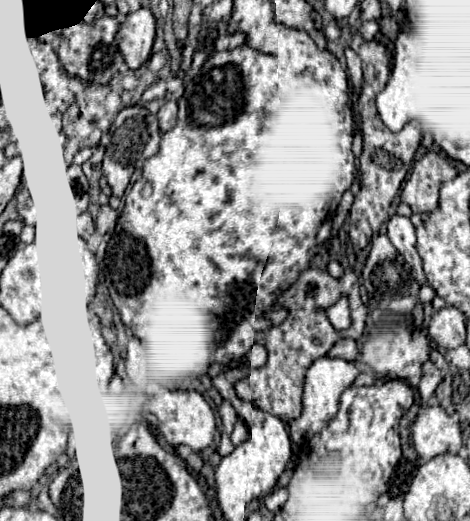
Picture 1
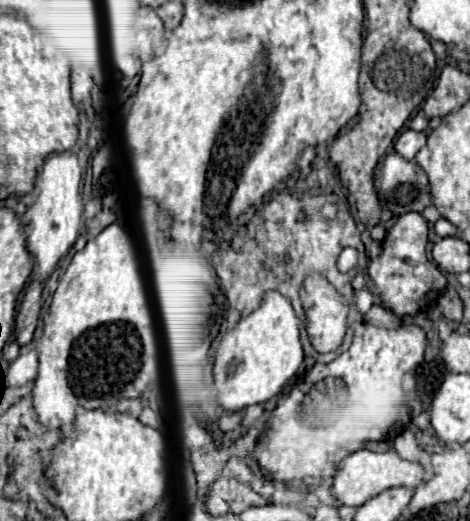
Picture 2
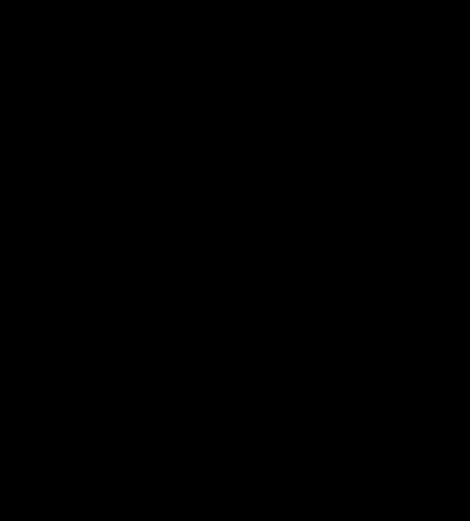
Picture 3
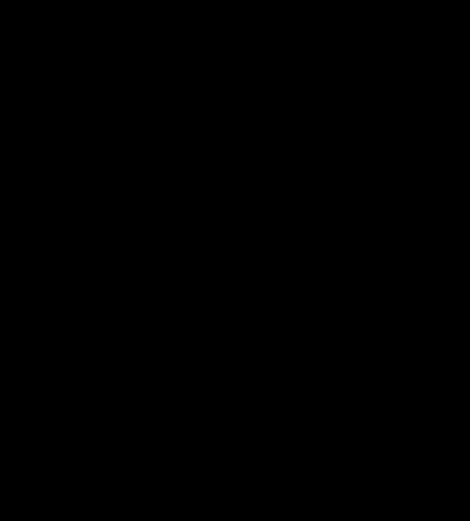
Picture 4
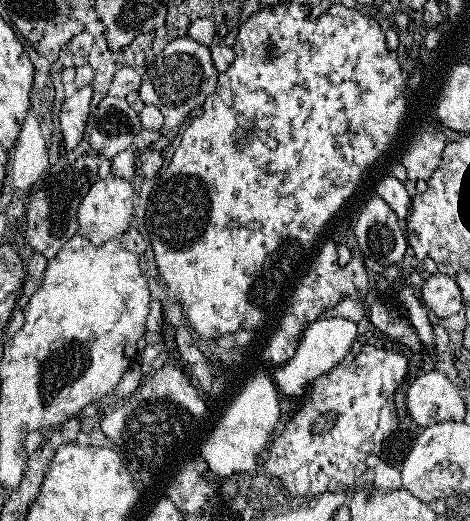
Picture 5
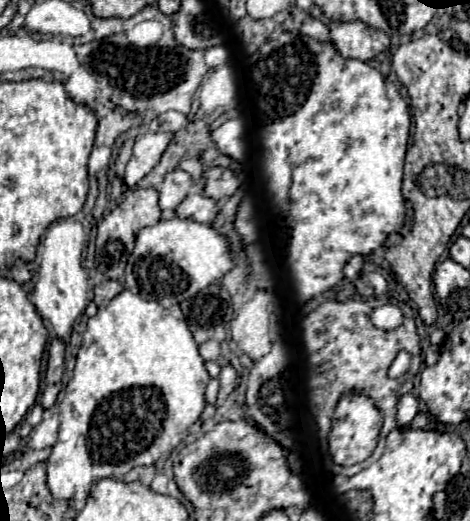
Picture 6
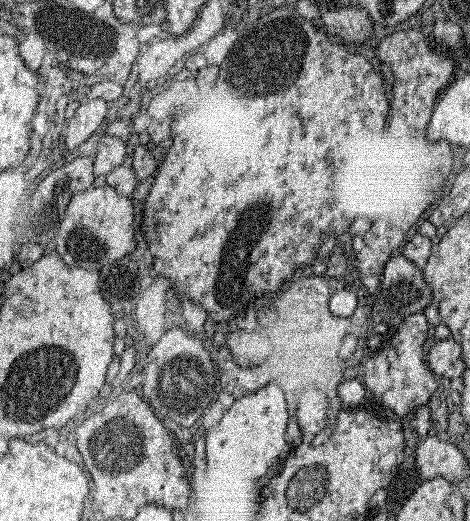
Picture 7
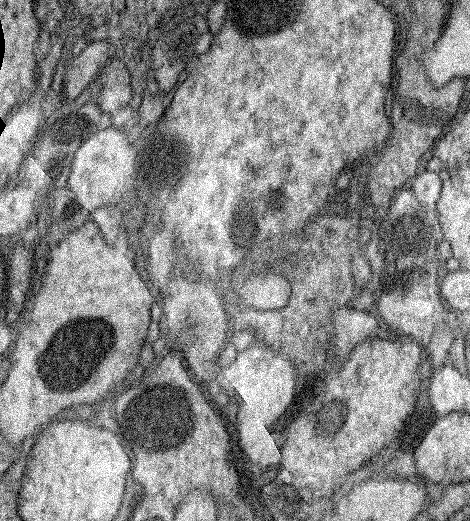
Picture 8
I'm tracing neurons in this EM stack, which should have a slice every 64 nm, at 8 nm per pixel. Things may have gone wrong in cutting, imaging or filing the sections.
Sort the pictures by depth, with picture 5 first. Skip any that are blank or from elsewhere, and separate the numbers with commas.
5, 1, 8, 7, 6, 2

